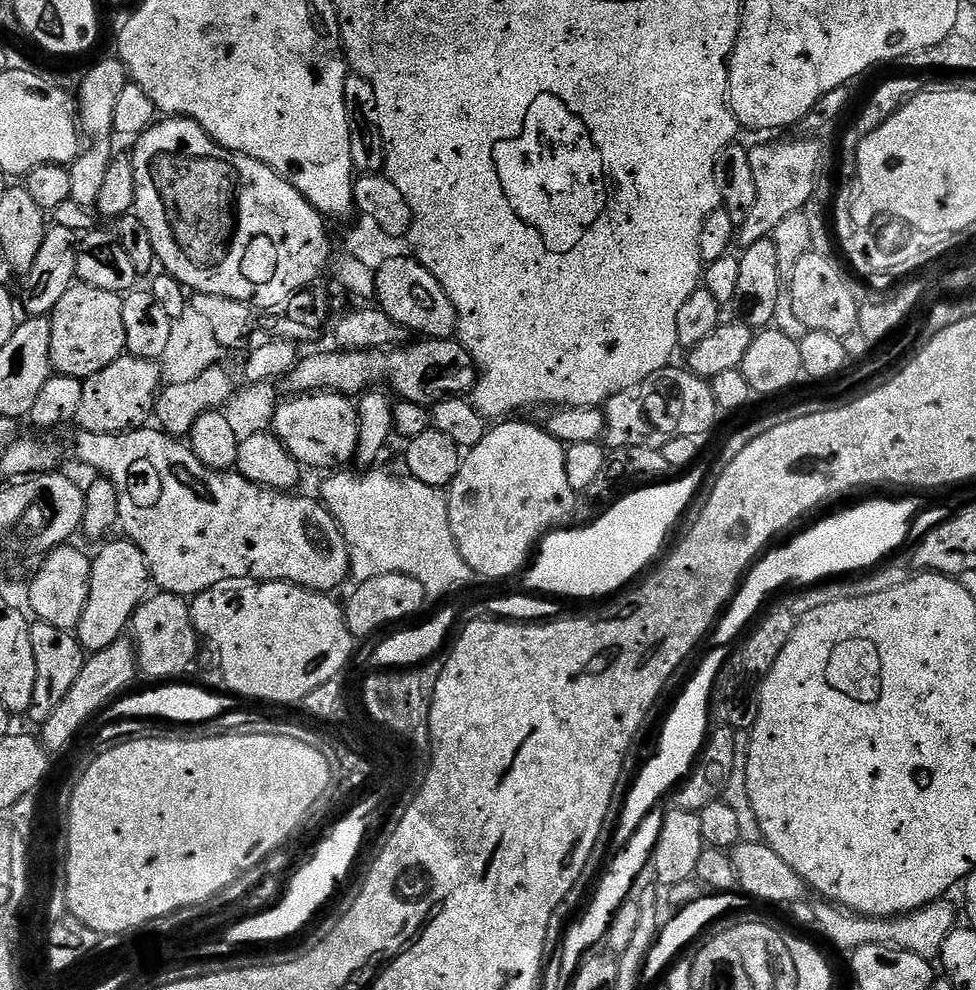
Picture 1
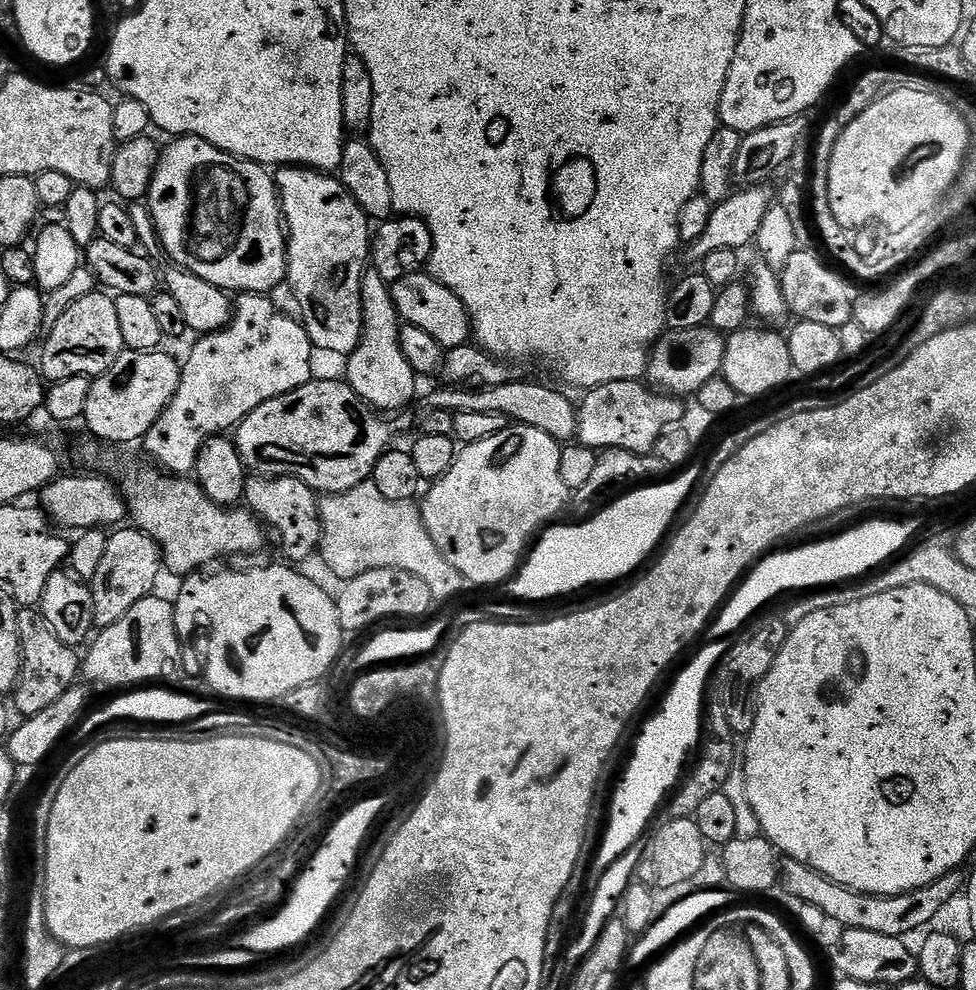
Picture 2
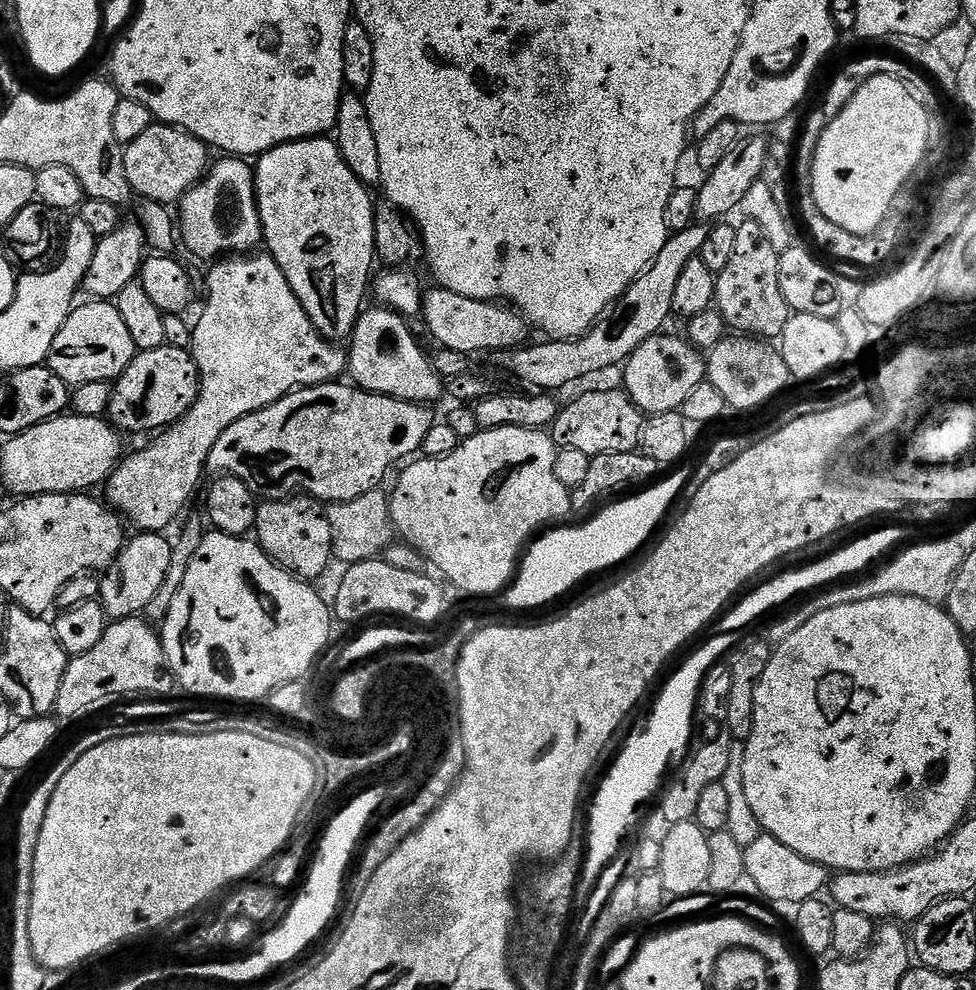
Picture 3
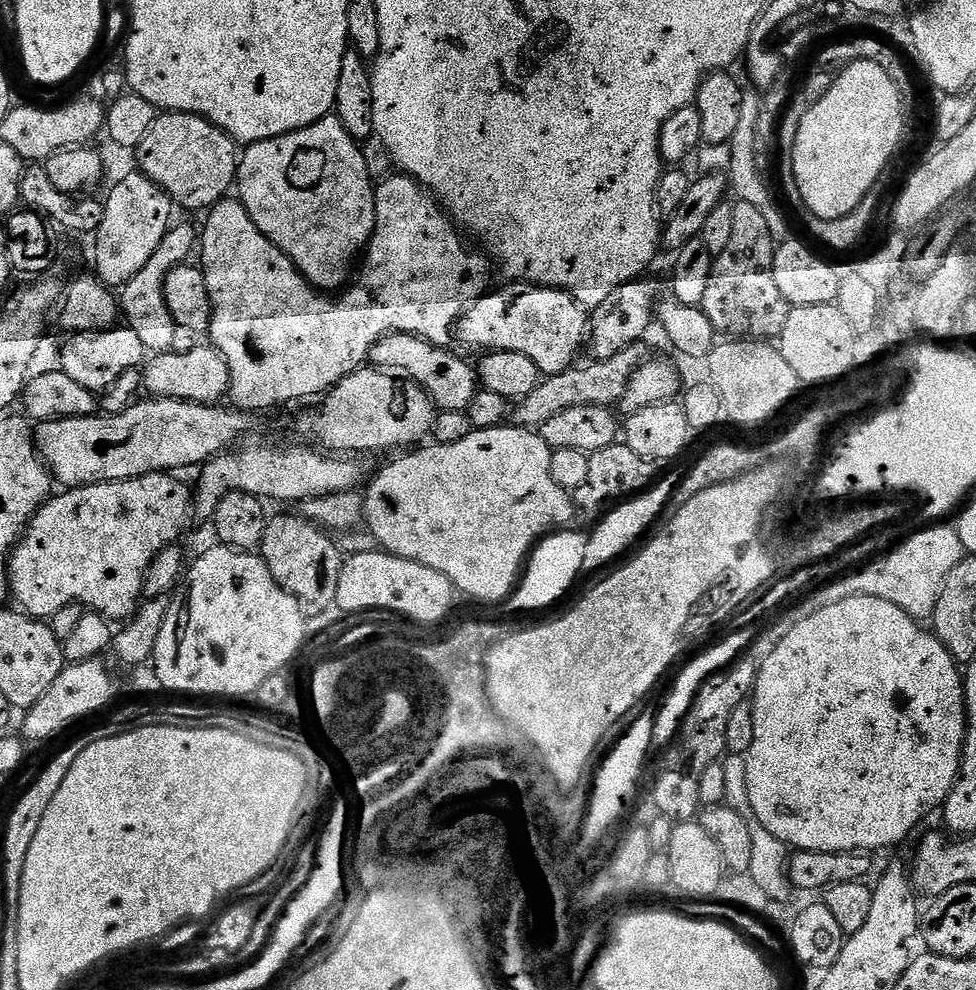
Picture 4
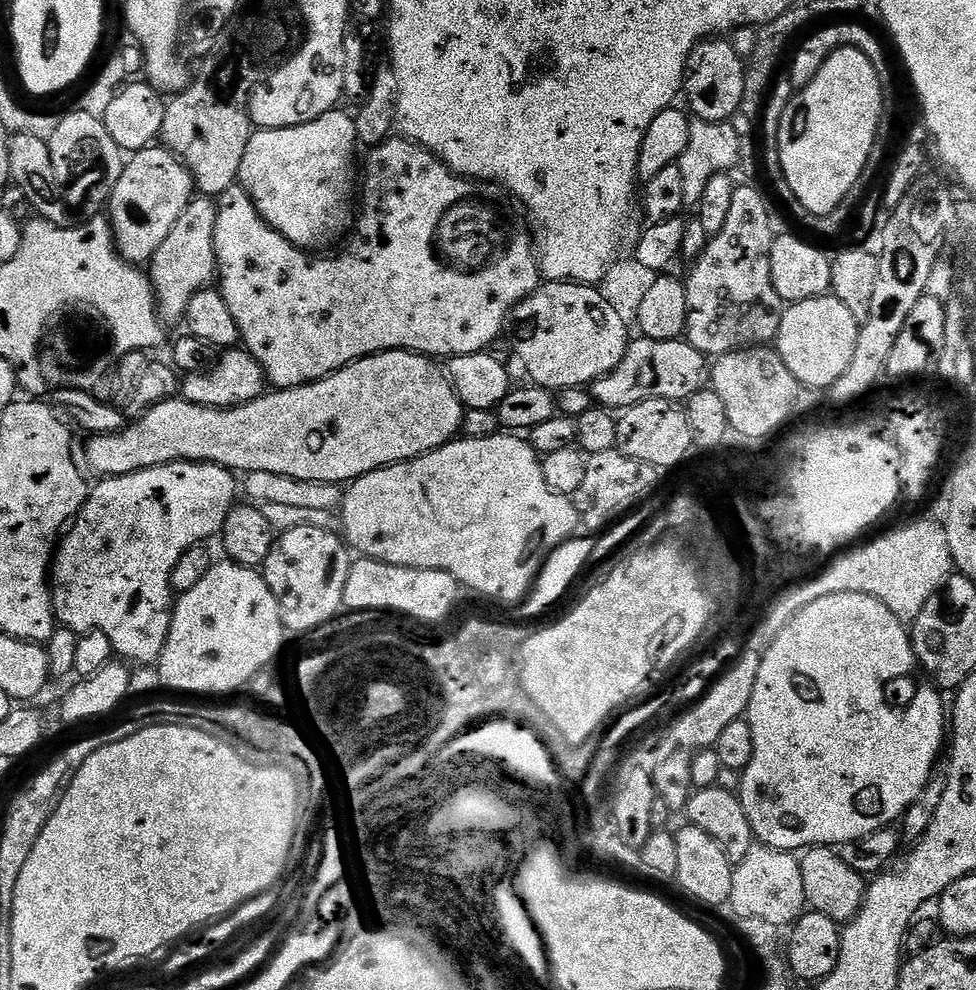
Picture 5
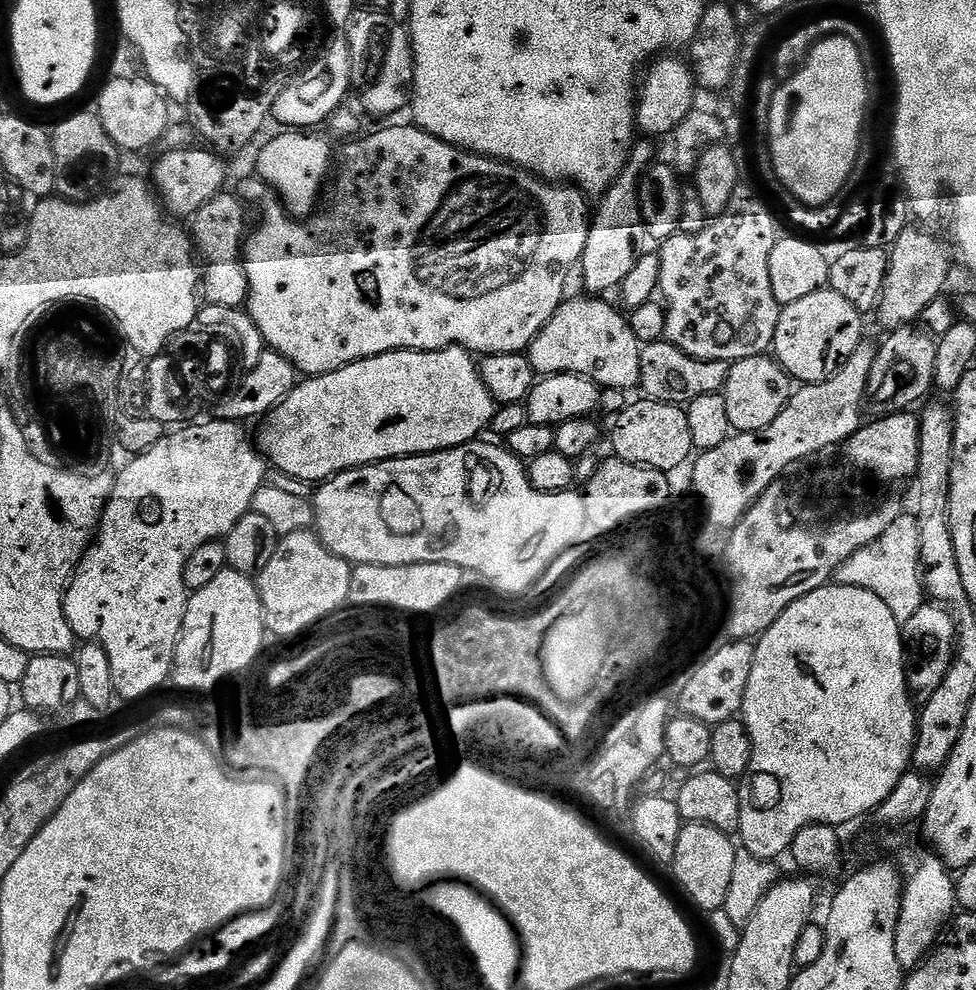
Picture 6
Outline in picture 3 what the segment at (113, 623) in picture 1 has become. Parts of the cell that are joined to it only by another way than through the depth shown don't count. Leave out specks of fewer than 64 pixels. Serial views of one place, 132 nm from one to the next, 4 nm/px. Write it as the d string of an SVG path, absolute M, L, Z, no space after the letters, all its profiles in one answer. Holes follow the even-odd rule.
M140 532L136 537L129 539L124 545L124 549L116 556L109 568L105 568L99 577L100 582L100 605L104 608L105 617L109 621L131 620L139 617L141 614L147 613L154 594L158 594L158 590L162 586L162 582L166 582L166 570L170 570L170 554L172 553L173 541L167 540L167 535L158 532Z

